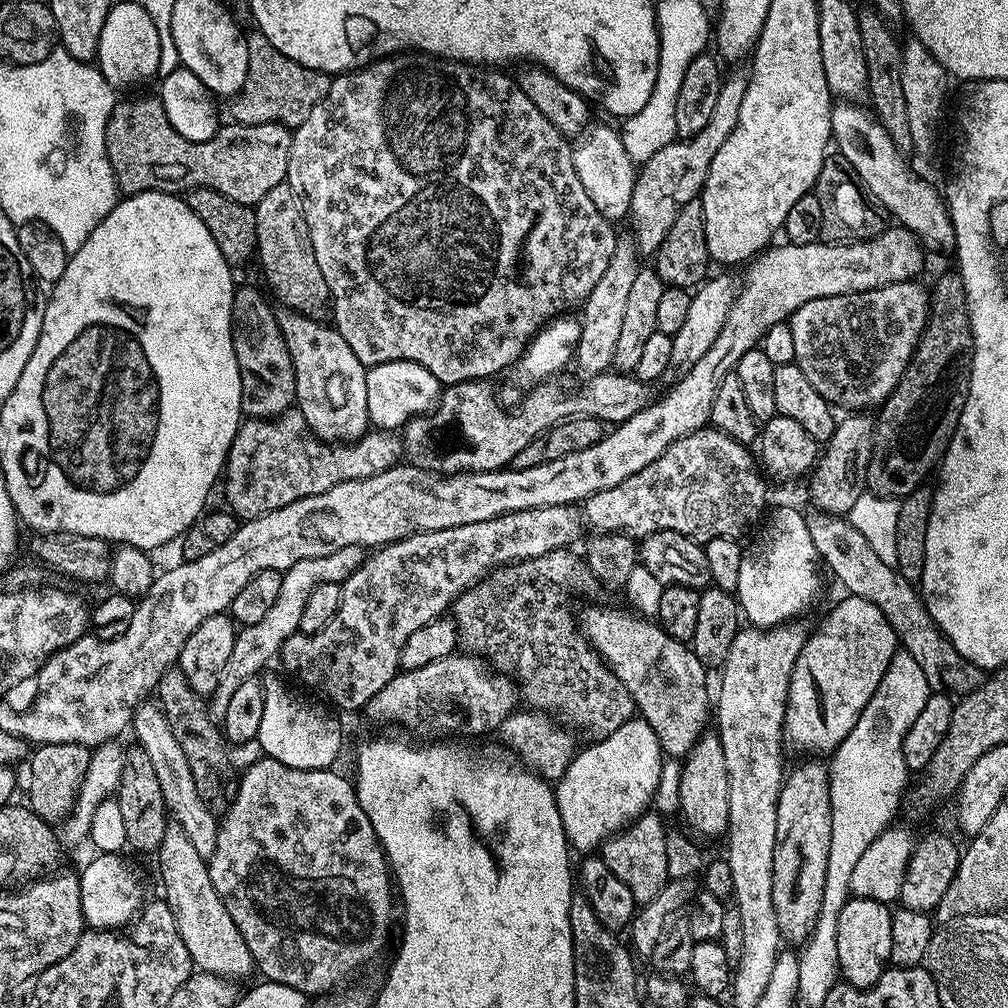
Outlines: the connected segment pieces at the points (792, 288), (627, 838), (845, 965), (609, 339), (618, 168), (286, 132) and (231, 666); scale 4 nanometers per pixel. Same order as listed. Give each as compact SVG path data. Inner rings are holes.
M903 226L895 227L885 227L883 235L865 242L817 242L806 246L784 242L781 248L769 247L755 261L757 264L748 286L739 289L736 302L722 326L724 336L718 334L720 344L710 346L710 350L687 369L688 375L678 381L674 390L658 404L649 403L647 408L634 414L634 418L615 425L586 450L566 454L566 458L558 458L542 466L494 472L454 472L445 477L446 496L428 492L426 476L404 476L404 488L408 488L408 524L412 531L437 532L466 526L470 522L486 522L505 512L522 512L531 508L576 506L592 495L626 482L626 478L650 466L650 462L660 457L674 441L672 436L640 436L640 424L644 428L656 428L663 420L685 416L689 429L705 427L712 419L711 403L722 378L735 369L742 354L749 352L751 348L748 344L756 347L752 340L759 345L770 326L788 320L784 312L791 316L803 304L818 298L865 292L887 284L911 281L915 277L912 275L923 264L924 256L917 247L917 236Z
M655 810L645 811L627 826L615 831L602 845L602 855L606 866L614 870L622 882L634 894L637 905L649 904L662 889L669 887L670 877L666 870L666 838L669 829L664 828L665 817Z
M852 896L838 912L838 966L840 976L855 988L872 988L890 961L890 922L893 909L887 904Z
M618 246L610 258L610 266L606 266L606 274L598 278L598 286L583 301L584 316L580 329L580 341L576 344L574 353L575 367L580 367L587 374L599 374L609 371L614 365L614 350L618 347L618 337L622 331L622 317L626 314L626 297L630 295L630 282L634 282L637 271L629 264L630 256L624 246Z
M596 124L592 129L581 131L572 144L574 170L594 206L605 218L613 222L629 215L628 207L632 201L632 191L636 185L637 165L627 156L621 133L604 124Z
M159 99L117 103L106 138L117 189L124 194L187 194L193 188L208 187L236 203L254 206L274 186L287 181L293 129L285 124L229 123L209 141L192 142L172 128Z
M346 546L334 554L326 554L322 558L310 558L290 567L282 574L282 587L278 589L278 599L274 607L262 618L262 622L243 625L237 631L234 650L230 650L230 659L222 669L218 686L211 696L207 697L208 722L215 726L223 725L226 710L230 707L230 698L242 686L246 678L263 673L263 668L271 660L275 661L280 655L280 648L295 632L300 631L302 606L306 606L306 598L310 590L319 584L340 584L364 561L365 549L358 546Z

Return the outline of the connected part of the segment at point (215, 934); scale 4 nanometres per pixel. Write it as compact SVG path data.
M169 826L158 853L160 880L166 890L165 903L175 916L179 936L191 956L193 965L219 978L244 978L255 971L249 947L234 925L220 895L210 882L208 861L198 854L183 828Z

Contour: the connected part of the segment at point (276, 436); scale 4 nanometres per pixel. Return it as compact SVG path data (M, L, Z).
M289 410L275 422L271 419L257 420L248 418L236 431L234 442L228 451L226 461L226 480L228 476L228 504L231 515L241 521L253 520L262 514L270 514L282 506L290 506L290 502L298 502L313 491L314 484L308 477L310 459L307 458L304 443L306 441L306 425L299 410Z

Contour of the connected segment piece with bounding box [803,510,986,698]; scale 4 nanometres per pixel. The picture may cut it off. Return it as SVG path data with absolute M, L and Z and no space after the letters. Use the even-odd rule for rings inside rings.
M805 511L803 517L806 530L810 530L810 538L814 538L816 554L823 567L829 568L840 579L847 595L862 598L882 610L897 632L903 651L909 652L914 662L922 666L922 674L926 674L929 689L933 693L953 698L968 698L980 691L986 676L985 669L975 668L969 660L962 658L962 654L958 654L958 650L954 650L944 633L932 623L914 584L900 576L893 565L882 562L882 558L870 550L870 542L866 542L866 538L862 538L862 534L858 534L858 530L854 530L854 526L844 516L811 511Z

